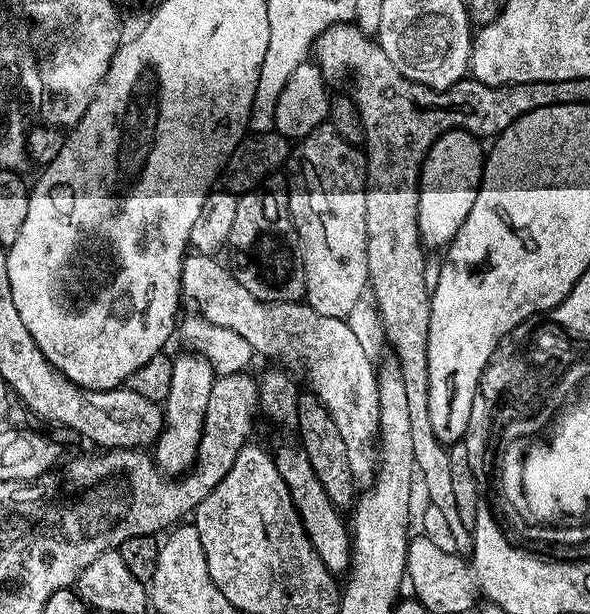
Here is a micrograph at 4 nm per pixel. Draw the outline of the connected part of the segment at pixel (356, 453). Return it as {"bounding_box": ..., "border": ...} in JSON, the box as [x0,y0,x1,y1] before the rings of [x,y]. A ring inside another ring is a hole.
{"bounding_box":[181,251,380,482],"border":[[[195,251],[183,257],[181,300],[194,301],[197,316],[208,323],[236,331],[259,358],[267,357],[267,362],[281,362],[287,370],[303,373],[309,392],[324,403],[344,438],[352,475],[359,482],[373,482],[380,419],[378,375],[375,362],[357,341],[349,320],[320,315],[302,301],[258,301],[256,295],[240,287],[227,266],[225,269],[213,260],[213,256]]]}

